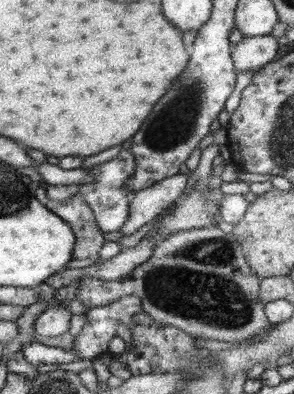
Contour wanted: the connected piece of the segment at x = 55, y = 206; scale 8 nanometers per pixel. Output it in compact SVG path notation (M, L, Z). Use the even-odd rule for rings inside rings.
M42 185L35 188L34 196L72 227L75 241L71 255L74 259L88 258L98 254L105 238L96 224L92 209L81 200L82 195L74 195L68 200L57 203L47 198L45 187Z

